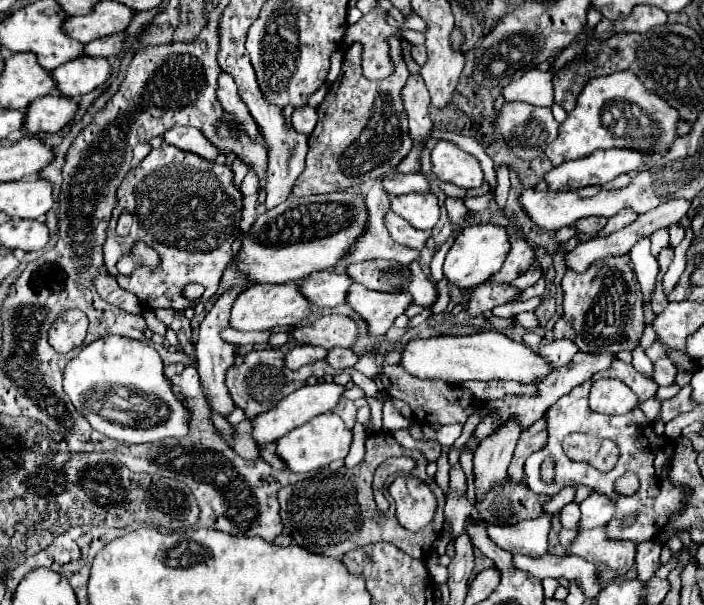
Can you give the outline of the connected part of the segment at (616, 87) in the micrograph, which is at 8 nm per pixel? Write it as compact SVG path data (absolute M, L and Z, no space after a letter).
M629 71L591 79L577 99L577 107L559 127L559 137L545 149L553 165L591 155L595 149L637 149L645 155L665 155L677 139L679 113L665 99L649 93Z

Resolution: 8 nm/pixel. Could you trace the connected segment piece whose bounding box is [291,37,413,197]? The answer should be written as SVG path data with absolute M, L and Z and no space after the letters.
M389 37L395 73L383 81L369 81L363 77L361 47L361 43L353 43L345 51L341 75L317 107L319 119L309 135L305 171L297 177L291 189L293 197L345 191L361 185L363 181L379 179L397 169L399 161L411 151L413 141L409 137L407 117L401 103L401 89L409 77L409 69L401 55L401 43L397 37Z

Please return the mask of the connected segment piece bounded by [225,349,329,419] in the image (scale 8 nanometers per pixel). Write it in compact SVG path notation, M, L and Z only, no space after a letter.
M263 349L263 351L251 351L245 355L245 361L241 367L233 367L227 373L225 385L229 389L229 395L233 399L233 403L237 407L241 407L249 417L255 417L267 409L271 409L273 405L277 405L285 395L289 395L291 391L299 389L305 385L305 381L315 375L315 377L323 377L329 373L329 365L325 365L323 361L313 363L313 365L303 365L297 371L291 371L283 365L283 351L279 349Z

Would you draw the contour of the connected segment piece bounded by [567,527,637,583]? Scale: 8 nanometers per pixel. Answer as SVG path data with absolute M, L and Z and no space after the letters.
M605 527L579 531L569 547L569 555L579 555L597 567L597 577L605 583L619 581L635 563L635 543L609 541Z

